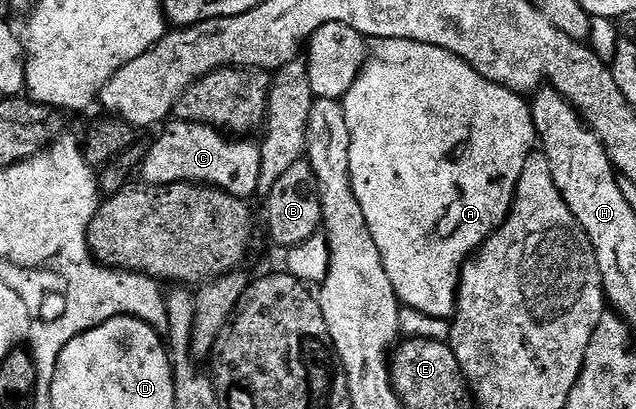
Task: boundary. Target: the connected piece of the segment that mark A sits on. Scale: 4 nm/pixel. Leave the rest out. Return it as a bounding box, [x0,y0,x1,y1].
[343,38,539,321]

